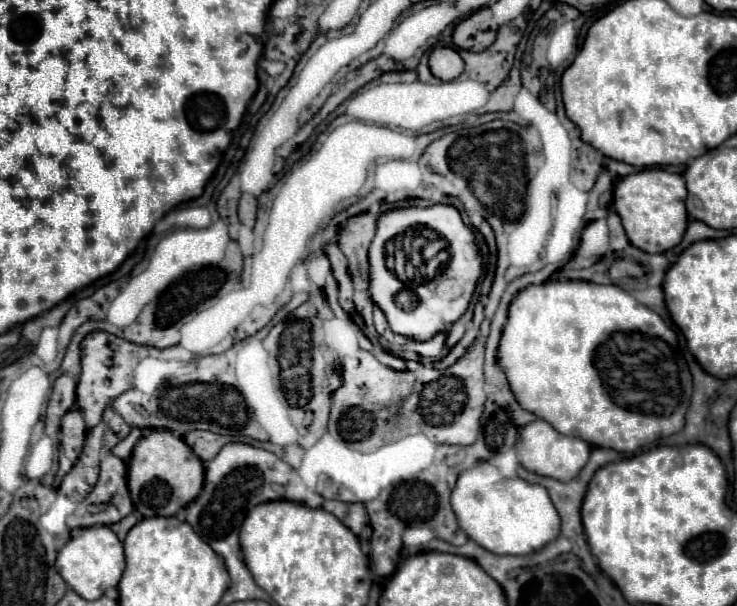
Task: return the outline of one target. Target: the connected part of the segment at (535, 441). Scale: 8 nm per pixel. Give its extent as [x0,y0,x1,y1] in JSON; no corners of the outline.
[517,419,591,483]

